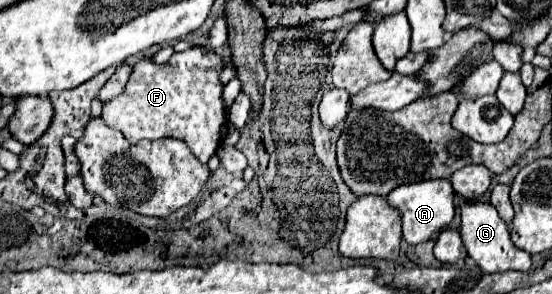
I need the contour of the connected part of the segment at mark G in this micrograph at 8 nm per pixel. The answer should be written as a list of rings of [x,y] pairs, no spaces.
[[[462,202],[462,226],[460,226],[460,236],[464,242],[464,248],[468,256],[480,266],[484,274],[494,274],[494,272],[508,272],[508,270],[520,270],[528,272],[532,266],[532,256],[520,248],[516,248],[510,240],[510,232],[506,222],[498,216],[496,208],[486,202]]]

